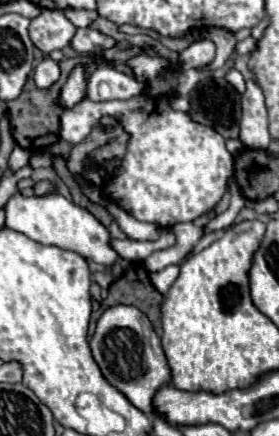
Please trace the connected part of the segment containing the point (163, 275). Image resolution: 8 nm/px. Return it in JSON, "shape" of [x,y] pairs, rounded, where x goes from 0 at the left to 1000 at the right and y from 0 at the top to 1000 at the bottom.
{"shape":[[[609,606],[609,610],[595,610],[588,619],[545,628],[545,651],[559,656],[566,670],[595,674],[602,661],[609,661],[609,656],[624,651],[624,642],[638,638],[638,628],[645,628],[645,610],[638,610],[638,606]]]}

